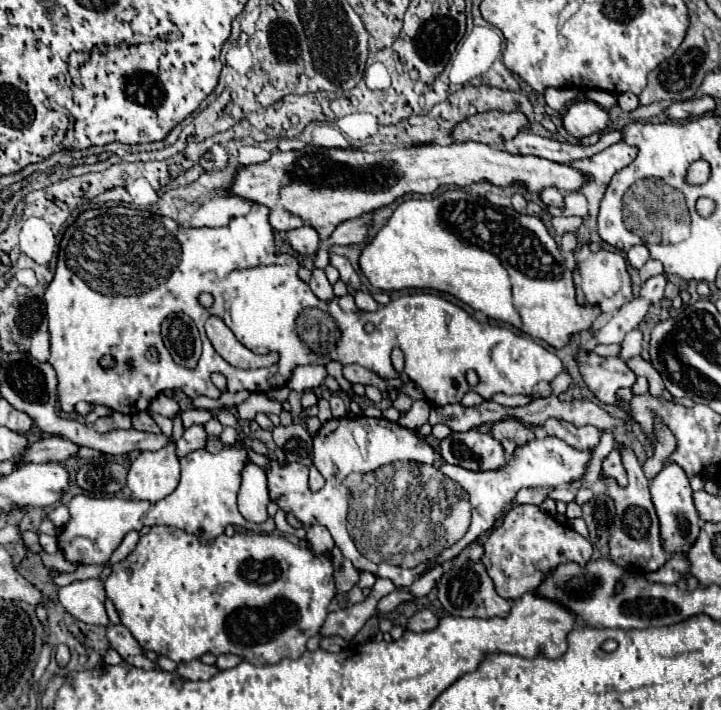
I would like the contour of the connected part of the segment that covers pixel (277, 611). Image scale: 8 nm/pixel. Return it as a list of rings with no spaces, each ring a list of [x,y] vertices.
[[[152,526],[152,530],[146,536],[140,536],[134,552],[128,554],[122,562],[112,566],[112,572],[106,578],[104,588],[106,588],[106,598],[112,600],[122,624],[132,632],[132,636],[138,640],[138,644],[144,650],[154,650],[162,656],[168,656],[170,660],[176,660],[176,662],[190,662],[190,660],[200,658],[206,652],[212,652],[216,656],[218,654],[238,654],[252,664],[258,664],[258,662],[276,664],[284,658],[296,660],[296,658],[300,658],[300,654],[304,654],[308,638],[318,634],[318,630],[324,624],[324,618],[328,614],[326,608],[328,608],[330,600],[334,598],[334,594],[332,594],[332,562],[330,562],[330,556],[326,556],[326,554],[316,556],[316,554],[312,554],[312,550],[300,548],[278,534],[254,534],[254,532],[234,534],[232,538],[222,534],[220,538],[216,538],[216,542],[212,546],[204,546],[198,542],[198,538],[192,538],[192,534],[188,534],[184,530],[170,528],[170,526]]]

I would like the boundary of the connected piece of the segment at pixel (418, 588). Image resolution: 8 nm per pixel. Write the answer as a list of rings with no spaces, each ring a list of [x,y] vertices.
[[[434,566],[434,568],[430,568],[428,572],[424,572],[412,586],[410,586],[410,592],[414,594],[414,596],[426,596],[432,588],[434,588],[434,584],[442,578],[442,574],[444,574],[444,570],[442,570],[442,566]]]

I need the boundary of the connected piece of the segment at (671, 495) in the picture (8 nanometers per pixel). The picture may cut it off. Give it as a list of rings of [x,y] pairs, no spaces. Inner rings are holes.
[[[670,462],[666,464],[650,482],[650,494],[652,494],[652,502],[656,506],[658,518],[660,518],[660,532],[662,532],[662,542],[664,542],[664,550],[668,554],[674,552],[686,552],[688,546],[696,540],[696,534],[700,532],[700,524],[698,524],[698,512],[694,508],[692,502],[692,488],[688,482],[686,472]]]

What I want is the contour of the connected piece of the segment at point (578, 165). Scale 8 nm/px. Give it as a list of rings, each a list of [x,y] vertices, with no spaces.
[[[618,142],[608,146],[606,150],[594,154],[592,158],[584,158],[584,160],[576,160],[574,166],[576,170],[592,176],[594,182],[610,182],[610,178],[620,172],[622,168],[626,168],[628,164],[632,164],[638,156],[638,148],[626,142]]]

